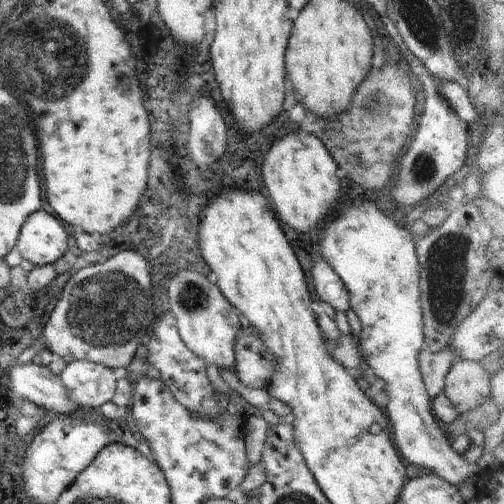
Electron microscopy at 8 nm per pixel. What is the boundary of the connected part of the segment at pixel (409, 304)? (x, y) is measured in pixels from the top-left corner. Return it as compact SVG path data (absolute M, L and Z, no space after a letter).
M356 198L356 200L352 200L352 204L350 206L346 206L344 208L344 212L338 216L338 220L334 220L334 222L330 222L328 224L328 228L326 228L326 232L324 232L324 236L322 236L322 242L320 242L320 250L322 250L322 258L330 264L330 268L338 274L340 280L344 282L344 286L346 286L346 290L348 290L349 294L349 308L352 308L356 313L356 316L360 319L362 324L362 330L360 332L359 337L356 337L357 340L360 340L360 352L362 352L363 360L368 362L368 366L370 369L378 376L378 378L382 378L384 380L384 384L386 384L386 394L388 394L388 404L386 404L386 415L388 416L389 421L392 425L392 430L394 432L393 442L397 450L400 450L399 454L402 458L406 458L408 462L412 464L416 464L416 466L422 466L422 468L428 468L428 470L432 470L432 472L440 475L445 481L448 481L450 484L453 484L455 487L459 487L464 482L474 482L477 478L477 473L480 471L477 463L471 463L466 460L462 453L457 453L452 449L452 442L448 442L448 436L442 432L440 434L440 429L442 425L438 418L435 416L432 410L431 400L432 398L429 396L426 390L426 386L423 381L422 373L418 368L418 354L424 349L427 349L427 343L424 336L424 318L420 306L420 262L418 262L418 256L416 254L416 237L412 236L407 229L406 222L404 222L404 226L400 226L398 228L398 218L396 218L396 222L392 222L382 210L378 210L374 204L370 204L370 202L364 202L364 200L360 200L360 198Z

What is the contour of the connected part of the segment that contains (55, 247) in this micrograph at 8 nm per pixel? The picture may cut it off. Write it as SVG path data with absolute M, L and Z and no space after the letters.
M40 209L26 218L15 248L36 267L58 262L68 250L68 234L61 220Z

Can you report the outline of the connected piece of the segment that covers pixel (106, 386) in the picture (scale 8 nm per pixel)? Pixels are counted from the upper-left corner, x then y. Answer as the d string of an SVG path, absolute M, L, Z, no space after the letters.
M92 360L71 362L59 376L68 398L82 408L102 406L110 402L116 392L114 369Z

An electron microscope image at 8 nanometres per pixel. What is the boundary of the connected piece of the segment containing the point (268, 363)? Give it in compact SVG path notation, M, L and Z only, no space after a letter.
M240 316L240 332L234 346L234 366L240 380L247 388L268 388L274 374L274 358L266 352L250 322Z

